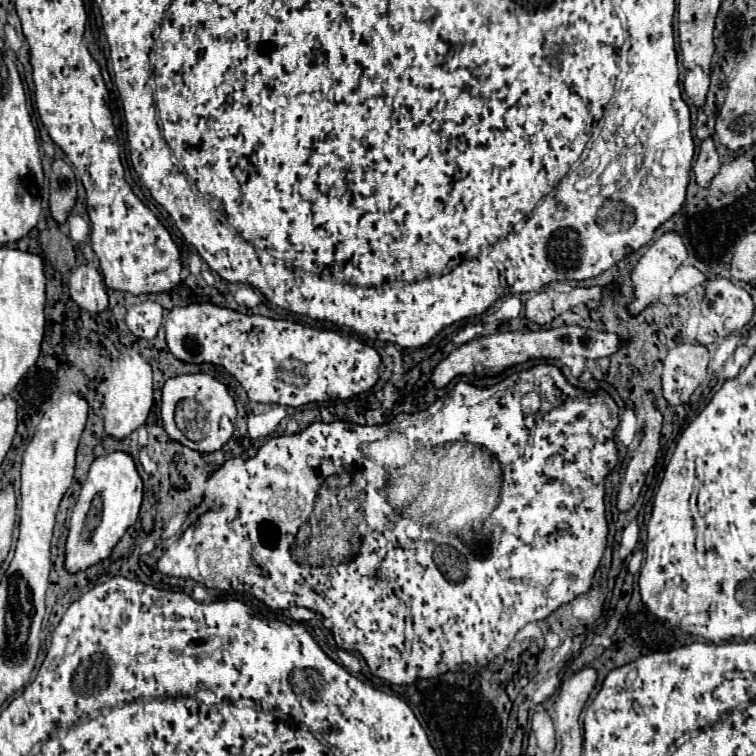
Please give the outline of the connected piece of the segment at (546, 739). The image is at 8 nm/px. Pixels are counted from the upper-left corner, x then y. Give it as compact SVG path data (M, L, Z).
M534 713L532 715L532 731L536 735L538 747L546 753L552 753L556 747L556 739L554 739L554 725L548 713Z

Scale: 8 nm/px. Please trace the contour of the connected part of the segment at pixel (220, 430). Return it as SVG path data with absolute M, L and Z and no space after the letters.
M206 373L180 375L174 379L168 379L162 387L160 417L172 441L186 445L204 455L204 453L220 451L222 445L232 437L236 405L234 405L234 399L228 395L226 385L216 381L214 377Z

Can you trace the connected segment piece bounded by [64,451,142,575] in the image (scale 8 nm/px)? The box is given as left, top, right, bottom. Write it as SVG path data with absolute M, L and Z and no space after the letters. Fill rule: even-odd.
M122 451L110 453L106 457L98 457L90 467L88 479L86 479L86 483L80 491L78 503L72 511L70 533L68 533L68 539L66 539L66 559L64 559L66 571L74 575L74 573L86 571L88 567L106 559L112 553L114 545L122 539L126 529L136 523L140 503L142 503L142 479L138 475L134 459L128 453L122 453ZM94 497L102 499L102 519L100 519L100 525L92 531L92 535L88 539L84 539L82 537L84 519L86 519L90 507L92 507Z

